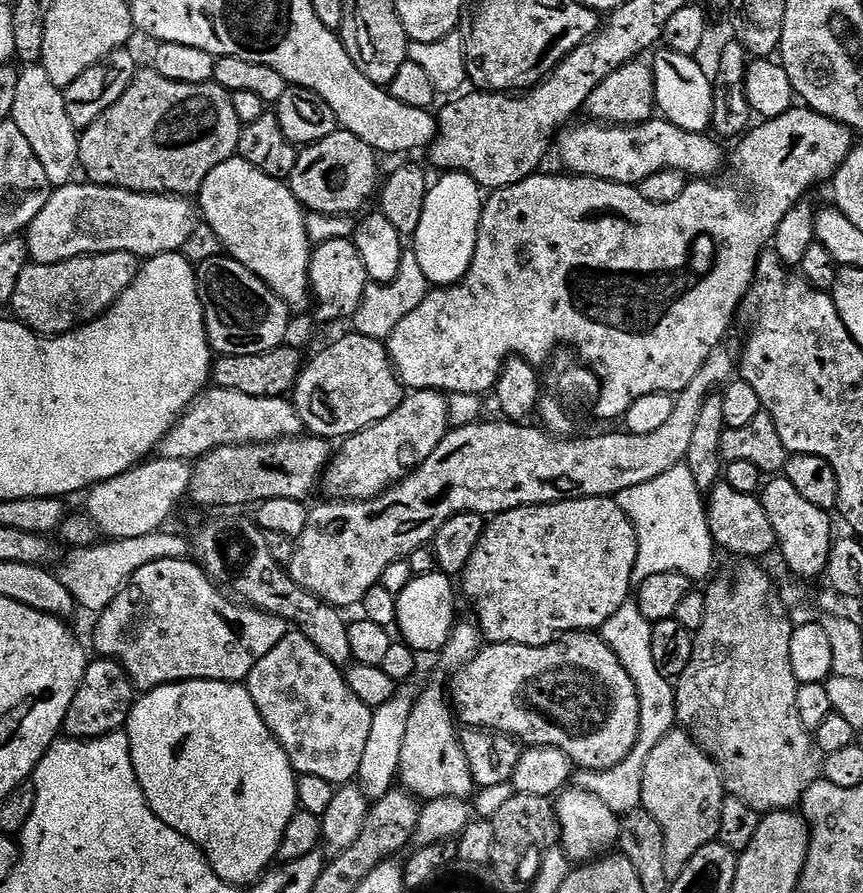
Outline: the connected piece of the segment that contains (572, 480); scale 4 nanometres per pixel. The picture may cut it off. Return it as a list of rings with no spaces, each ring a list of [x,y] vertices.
[[[721,346],[713,350],[710,358],[706,358],[706,362],[702,366],[702,370],[698,370],[698,374],[694,374],[694,382],[691,388],[684,389],[675,397],[676,405],[674,406],[674,414],[670,414],[670,419],[658,430],[653,430],[651,434],[634,434],[627,430],[619,430],[620,432],[608,432],[605,436],[588,436],[585,440],[564,440],[568,438],[557,438],[555,435],[549,434],[543,427],[527,428],[529,425],[524,422],[500,422],[504,424],[484,424],[485,422],[477,422],[462,426],[461,428],[452,428],[449,431],[448,437],[438,446],[438,450],[434,450],[434,454],[430,454],[430,458],[426,458],[426,462],[422,467],[417,468],[415,472],[408,473],[399,484],[392,485],[387,492],[381,492],[380,495],[372,500],[350,500],[347,502],[323,502],[317,508],[313,507],[308,514],[306,522],[306,530],[302,530],[302,534],[296,540],[296,553],[290,565],[292,577],[306,591],[314,594],[319,600],[325,600],[327,604],[332,604],[334,607],[341,610],[348,610],[351,604],[359,605],[366,598],[366,590],[370,590],[375,584],[381,583],[386,574],[386,566],[390,566],[394,562],[411,557],[414,550],[425,547],[435,536],[436,532],[442,526],[442,522],[446,522],[454,514],[459,512],[477,512],[479,516],[491,518],[498,512],[508,512],[511,508],[525,508],[531,504],[557,504],[559,500],[567,500],[569,498],[579,498],[582,496],[607,496],[614,498],[622,490],[630,490],[634,486],[642,486],[642,482],[650,482],[653,478],[658,478],[658,474],[666,474],[666,470],[670,470],[674,466],[685,463],[688,459],[688,451],[690,450],[690,438],[694,434],[694,422],[698,422],[698,414],[702,410],[702,406],[708,401],[708,397],[713,395],[717,390],[723,389],[724,385],[729,380],[733,379],[738,372],[738,352],[737,349],[728,348],[729,346]]]

